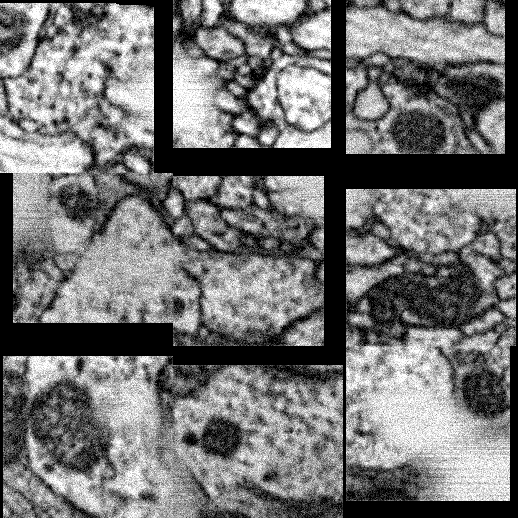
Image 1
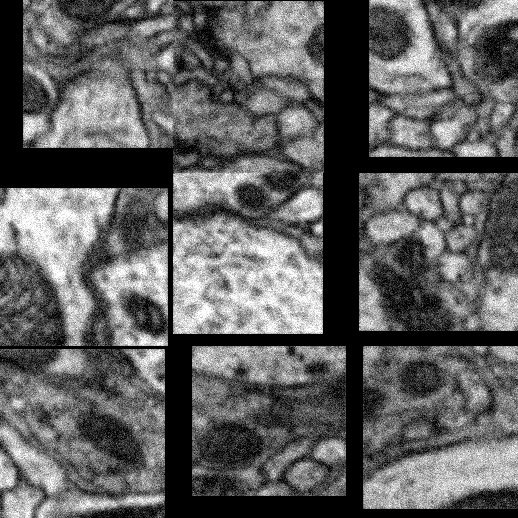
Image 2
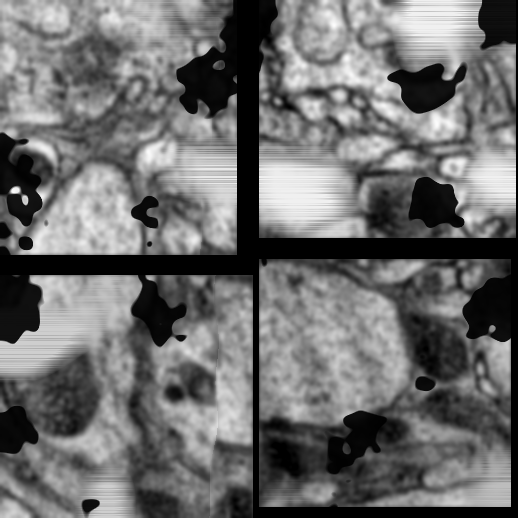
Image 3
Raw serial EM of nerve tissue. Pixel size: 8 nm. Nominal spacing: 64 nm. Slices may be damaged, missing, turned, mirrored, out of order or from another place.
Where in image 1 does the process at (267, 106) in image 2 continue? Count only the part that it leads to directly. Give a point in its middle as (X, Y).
(289, 203)

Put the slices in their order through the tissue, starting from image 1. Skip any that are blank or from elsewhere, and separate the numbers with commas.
1, 3, 2

